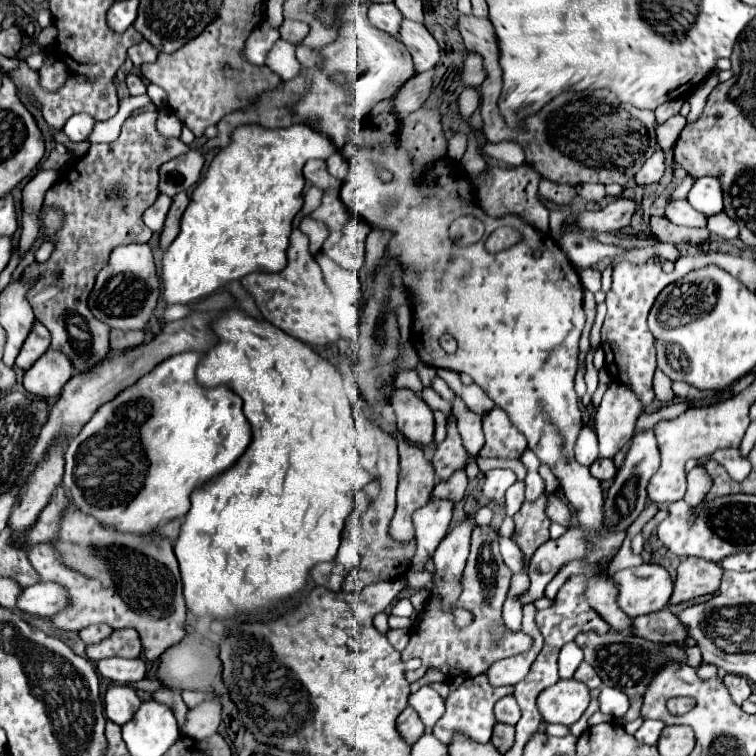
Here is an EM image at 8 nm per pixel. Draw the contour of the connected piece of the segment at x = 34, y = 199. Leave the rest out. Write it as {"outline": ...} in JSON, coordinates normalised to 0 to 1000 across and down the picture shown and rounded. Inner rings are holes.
{"outline":[[[53,225],[29,251],[29,312],[26,312],[25,337],[29,343],[50,312],[50,280],[58,270],[58,257],[77,238],[77,228]]]}

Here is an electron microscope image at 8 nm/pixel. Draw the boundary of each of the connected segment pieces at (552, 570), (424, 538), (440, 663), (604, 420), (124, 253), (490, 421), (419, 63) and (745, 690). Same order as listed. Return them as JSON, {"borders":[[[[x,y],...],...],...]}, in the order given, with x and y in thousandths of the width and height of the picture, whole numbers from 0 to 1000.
{"borders":[[[[757,698],[741,712],[717,720],[701,741],[701,751],[698,751],[701,778],[690,788],[690,799],[717,791],[722,772],[738,759],[738,754],[754,741],[772,738],[778,728],[780,728],[780,717],[775,714],[775,704],[767,698]]],[[[569,659],[563,669],[548,677],[548,698],[550,698],[550,733],[545,738],[545,754],[561,754],[561,746],[571,738],[574,728],[585,717],[593,704],[598,688],[598,661]]],[[[630,696],[622,720],[624,725],[622,725],[619,746],[614,751],[611,788],[606,794],[606,802],[624,810],[627,820],[614,831],[603,831],[601,812],[571,807],[571,794],[569,794],[558,823],[553,823],[553,828],[545,833],[537,860],[532,860],[532,873],[542,873],[542,870],[558,873],[558,881],[553,886],[537,892],[542,905],[556,899],[569,881],[579,884],[593,899],[627,897],[632,892],[640,892],[651,876],[688,865],[701,854],[701,844],[696,839],[675,836],[664,823],[664,799],[669,794],[669,780],[675,778],[677,757],[667,746],[664,733],[659,728],[659,706],[648,696]]],[[[812,505],[802,516],[786,550],[794,606],[812,606],[825,593],[839,574],[847,545],[849,534],[844,534],[839,519],[833,519],[831,511],[823,511],[823,505]]],[[[167,323],[148,331],[143,349],[132,357],[119,389],[119,410],[138,429],[156,437],[190,437],[209,405],[212,368],[196,323]]],[[[651,540],[640,548],[640,577],[643,587],[635,595],[638,606],[688,606],[698,593],[696,579],[661,540]]],[[[534,26],[532,37],[529,37],[529,53],[542,66],[553,95],[569,93],[569,90],[574,90],[579,85],[582,61],[571,50],[571,45],[563,40],[561,32],[553,32],[553,29],[545,29],[545,26]]],[[[960,892],[960,894],[958,894],[958,902],[960,902],[963,913],[966,913],[968,926],[971,926],[976,934],[979,934],[979,931],[992,921],[992,915],[995,915],[995,910],[992,910],[992,905],[989,905],[989,899],[987,899],[984,894]]]]}

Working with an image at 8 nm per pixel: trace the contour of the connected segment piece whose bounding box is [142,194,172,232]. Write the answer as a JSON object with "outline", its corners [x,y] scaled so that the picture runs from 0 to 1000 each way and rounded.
{"outline":[[[212,257],[209,265],[190,280],[190,296],[201,304],[201,307],[212,307],[217,299],[217,288],[222,283],[222,275],[228,270],[228,262],[220,257]]]}

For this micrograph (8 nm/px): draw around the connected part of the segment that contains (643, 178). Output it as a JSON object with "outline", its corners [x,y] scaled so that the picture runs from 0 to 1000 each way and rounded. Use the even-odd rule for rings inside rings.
{"outline":[[[870,198],[852,214],[849,222],[839,233],[841,243],[852,246],[852,243],[860,243],[860,241],[870,241],[878,233],[878,222],[881,222],[878,201]]]}

